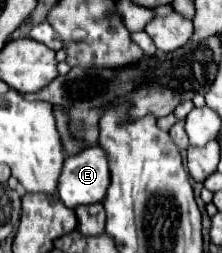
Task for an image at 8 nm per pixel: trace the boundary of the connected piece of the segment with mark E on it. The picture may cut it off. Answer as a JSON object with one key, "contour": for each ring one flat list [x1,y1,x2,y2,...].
{"contour":[[89,146,79,154,65,158,59,184,57,184,57,192,63,204,67,204,69,208,75,208,79,204,101,202,105,198,107,186,109,186,109,156,101,146]]}

